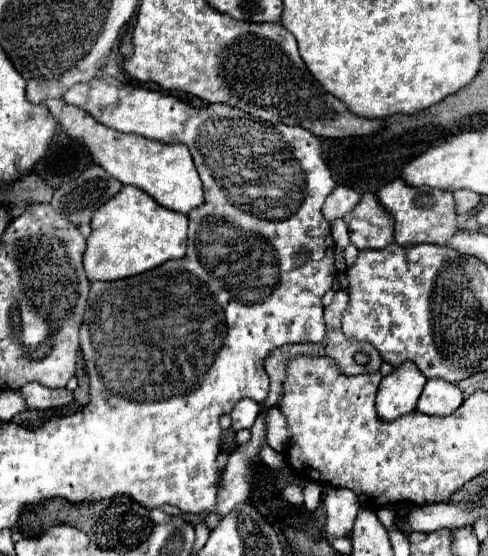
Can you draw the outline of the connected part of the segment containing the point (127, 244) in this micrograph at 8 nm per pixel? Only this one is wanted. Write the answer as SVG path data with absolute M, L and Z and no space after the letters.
M124 186L92 216L92 234L88 236L84 250L86 276L90 282L122 280L148 272L168 260L184 258L186 230L188 218L184 214L160 206L150 194L136 186Z

